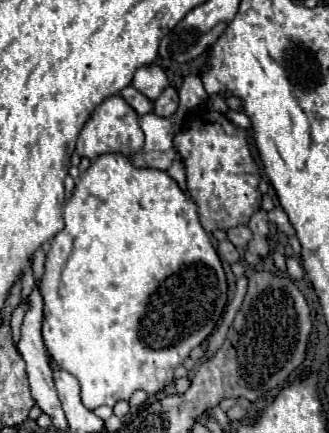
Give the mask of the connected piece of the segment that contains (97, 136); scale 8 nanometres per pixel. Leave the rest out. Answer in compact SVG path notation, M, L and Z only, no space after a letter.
M114 95L114 97L104 99L92 111L90 119L86 121L84 129L78 135L76 153L80 157L88 157L90 161L94 161L98 155L104 155L104 153L122 153L122 155L130 157L132 153L140 151L142 145L144 145L144 133L140 131L136 111L132 111L132 107L128 107L128 103L124 103L124 99L120 99L120 95Z

